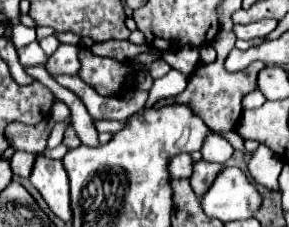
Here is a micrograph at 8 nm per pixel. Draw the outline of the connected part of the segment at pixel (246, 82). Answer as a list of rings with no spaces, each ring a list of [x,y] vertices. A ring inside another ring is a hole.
[[[224,17],[222,19],[222,31],[218,33],[218,37],[214,39],[211,46],[217,52],[217,58],[210,65],[200,65],[188,79],[186,89],[170,99],[162,99],[156,105],[158,107],[166,107],[166,105],[174,105],[174,103],[186,103],[194,115],[202,117],[202,121],[212,129],[212,131],[232,131],[234,125],[238,123],[240,115],[242,115],[242,97],[250,91],[256,89],[256,69],[244,69],[244,71],[236,71],[236,73],[228,73],[224,67],[226,55],[235,47],[237,40],[232,25],[228,23],[230,19]],[[224,41],[224,43],[222,43]]]

